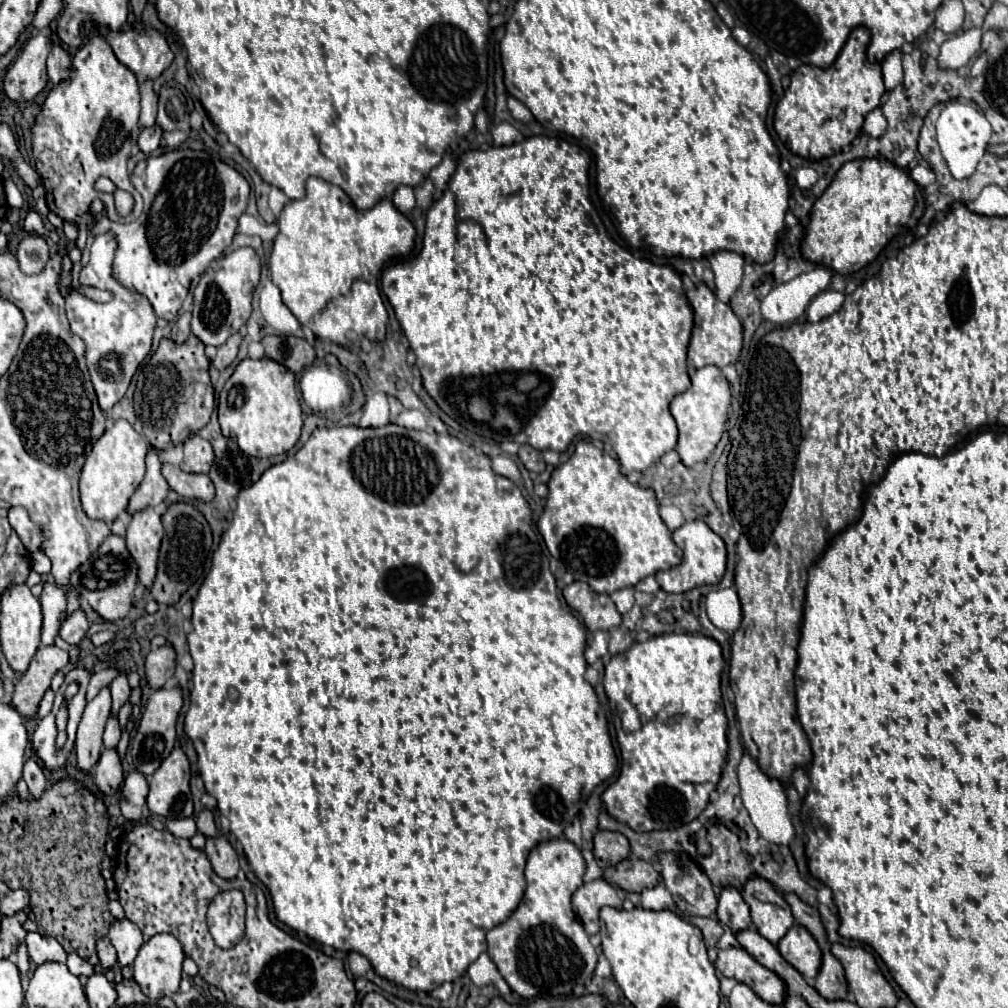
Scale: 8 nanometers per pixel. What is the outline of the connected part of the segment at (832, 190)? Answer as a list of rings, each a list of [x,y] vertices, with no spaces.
[[[865,160],[847,162],[835,174],[833,182],[827,186],[821,198],[813,204],[809,216],[811,220],[801,240],[801,258],[815,262],[819,266],[825,264],[825,268],[833,270],[835,274],[849,276],[867,266],[871,260],[875,260],[875,256],[897,232],[901,232],[903,228],[913,228],[915,222],[921,218],[921,214],[923,214],[921,188],[915,186],[915,182],[905,174],[905,170],[901,170],[891,162],[865,162]]]

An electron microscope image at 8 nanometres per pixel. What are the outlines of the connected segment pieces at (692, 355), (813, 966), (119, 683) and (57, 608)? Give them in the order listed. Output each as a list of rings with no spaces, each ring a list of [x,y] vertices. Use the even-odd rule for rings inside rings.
[[[699,284],[697,288],[689,290],[687,298],[695,312],[695,326],[693,326],[693,336],[691,336],[689,354],[687,354],[689,372],[695,372],[707,364],[713,364],[717,368],[735,364],[743,348],[743,326],[739,318],[733,314],[733,310],[729,308],[729,304],[721,302],[705,284]]]
[[[793,924],[789,928],[789,932],[779,940],[777,950],[807,980],[817,976],[817,970],[821,966],[821,950],[809,930],[805,930],[801,924]]]
[[[119,670],[119,676],[111,682],[111,698],[113,698],[113,706],[111,706],[111,714],[113,716],[117,716],[117,712],[119,712],[119,708],[127,702],[127,698],[129,698],[129,692],[131,692],[131,688],[129,688],[129,684],[127,684],[127,674],[123,672],[123,670]]]
[[[43,582],[43,594],[41,594],[41,606],[43,606],[43,628],[41,628],[41,642],[43,644],[53,644],[59,626],[61,626],[61,618],[67,606],[67,598],[65,592],[57,586],[57,584],[49,584]]]

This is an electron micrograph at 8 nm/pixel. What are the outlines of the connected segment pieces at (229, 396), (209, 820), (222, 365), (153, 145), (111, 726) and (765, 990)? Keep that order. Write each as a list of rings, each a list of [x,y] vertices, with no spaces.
[[[245,358],[239,362],[219,396],[219,424],[223,432],[237,438],[249,456],[269,458],[285,454],[295,446],[303,428],[301,402],[295,390],[295,374],[271,358]]]
[[[201,810],[195,820],[197,820],[197,832],[201,832],[205,838],[215,838],[217,836],[215,820],[213,820],[213,814],[209,810]]]
[[[233,334],[223,346],[219,346],[217,358],[213,360],[213,366],[215,366],[217,370],[225,370],[225,368],[235,360],[235,356],[237,356],[237,352],[239,352],[239,344],[241,344],[241,336],[239,336],[239,334]]]
[[[151,126],[151,128],[145,128],[141,134],[139,134],[139,150],[145,152],[145,154],[151,154],[153,150],[159,148],[161,144],[161,128],[159,126]]]
[[[109,718],[107,722],[107,728],[105,728],[105,734],[103,734],[103,748],[117,748],[117,742],[121,738],[121,728],[119,728],[119,722],[117,718]]]
[[[741,948],[719,950],[715,968],[725,978],[733,978],[737,982],[747,984],[765,1002],[773,1002],[773,1004],[781,1004],[783,1002],[783,994],[785,994],[783,980],[775,972],[767,970],[765,966],[761,966],[745,950],[741,950]]]

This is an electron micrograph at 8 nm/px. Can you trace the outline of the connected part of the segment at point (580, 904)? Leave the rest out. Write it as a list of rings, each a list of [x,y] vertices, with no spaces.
[[[603,878],[593,880],[593,882],[585,882],[573,894],[573,910],[589,934],[599,932],[601,906],[621,908],[621,904],[623,904],[623,900],[619,898],[617,886],[605,882]]]

